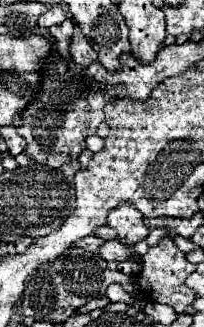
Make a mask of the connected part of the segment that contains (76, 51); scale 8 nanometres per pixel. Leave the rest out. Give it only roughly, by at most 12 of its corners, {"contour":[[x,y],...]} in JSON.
{"contour":[[77,24],[69,52],[81,66],[97,60],[95,50]]}

